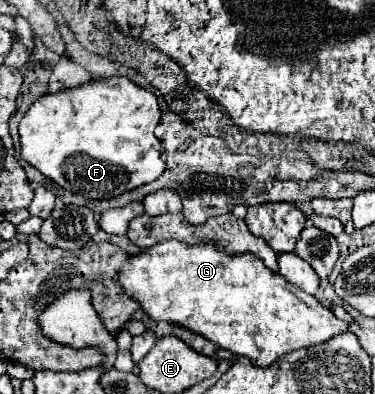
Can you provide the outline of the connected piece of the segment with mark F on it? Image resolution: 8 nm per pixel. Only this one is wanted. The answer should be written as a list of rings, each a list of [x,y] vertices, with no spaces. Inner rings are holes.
[[[92,78],[82,86],[44,94],[30,106],[20,120],[22,158],[74,194],[90,200],[114,198],[164,172],[160,140],[154,136],[160,114],[158,98],[130,78]]]

